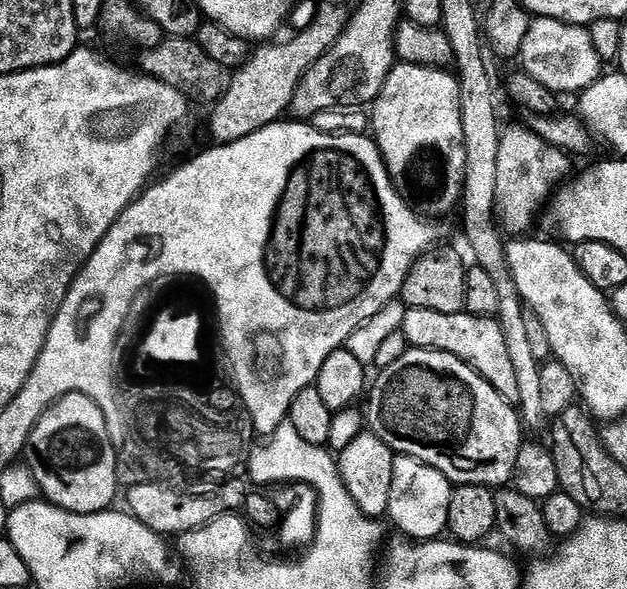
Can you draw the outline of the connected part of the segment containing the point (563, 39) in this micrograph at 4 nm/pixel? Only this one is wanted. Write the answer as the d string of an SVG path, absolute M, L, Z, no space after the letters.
M533 18L518 59L524 62L523 70L530 77L555 93L581 93L602 75L602 60L594 53L591 30L584 25L560 23L556 19Z

